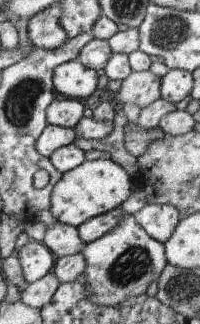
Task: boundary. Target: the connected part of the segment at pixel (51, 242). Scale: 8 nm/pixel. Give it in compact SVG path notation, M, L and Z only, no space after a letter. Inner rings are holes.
M59 221L46 227L43 243L57 258L73 255L84 247L77 228Z

